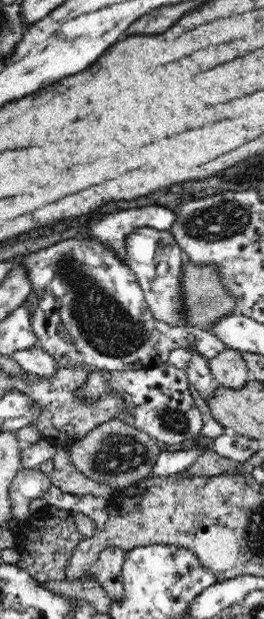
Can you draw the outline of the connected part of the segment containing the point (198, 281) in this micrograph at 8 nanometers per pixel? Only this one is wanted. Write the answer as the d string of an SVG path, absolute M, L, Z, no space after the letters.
M184 258L180 286L184 294L185 323L198 325L209 331L209 326L218 318L237 313L237 305L230 297L222 297L222 289L218 289L218 281L214 281L214 273L202 266L192 265Z

